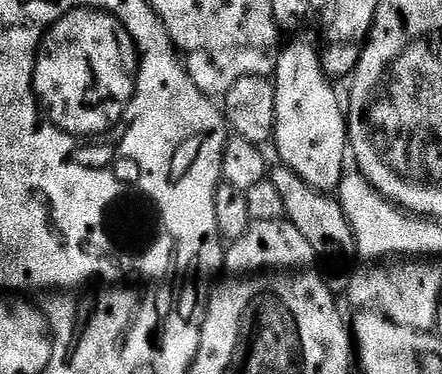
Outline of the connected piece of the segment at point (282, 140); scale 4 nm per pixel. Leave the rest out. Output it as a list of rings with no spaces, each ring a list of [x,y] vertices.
[[[307,32],[299,33],[290,43],[281,47],[278,55],[278,67],[274,69],[272,81],[274,83],[274,91],[276,92],[276,124],[274,125],[274,136],[272,139],[273,145],[278,145],[278,154],[281,165],[287,166],[292,172],[296,172],[296,176],[300,176],[312,188],[323,192],[337,191],[339,184],[342,182],[342,175],[347,173],[348,166],[346,166],[346,154],[348,158],[348,114],[344,109],[344,102],[338,99],[338,94],[334,91],[335,83],[327,78],[324,68],[322,67],[322,56],[320,53],[319,43],[314,43],[314,38]]]

